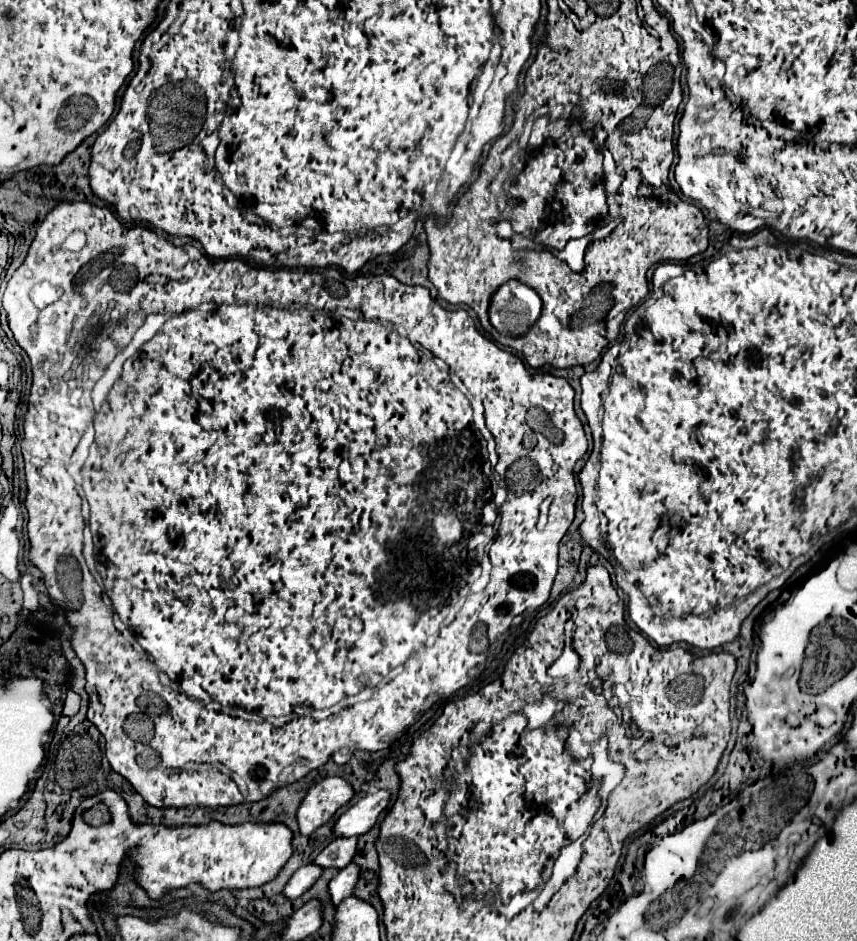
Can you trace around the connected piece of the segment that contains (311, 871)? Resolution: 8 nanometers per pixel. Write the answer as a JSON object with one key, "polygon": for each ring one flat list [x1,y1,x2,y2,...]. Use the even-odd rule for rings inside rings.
{"polygon":[[307,864,307,866,303,866,303,868,299,868,295,874,293,874,293,878,289,880,289,884,285,886,285,890,283,890,283,894,287,896,287,898,299,898,305,890,309,890,319,878,321,878,321,874,323,874,323,868,319,868,317,864]]}

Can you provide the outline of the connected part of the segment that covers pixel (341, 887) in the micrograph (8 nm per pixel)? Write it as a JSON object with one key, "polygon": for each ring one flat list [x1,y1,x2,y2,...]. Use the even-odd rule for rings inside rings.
{"polygon":[[351,862,343,870,339,870,339,874,329,882,329,892,331,892,333,904,341,904,347,896,353,894,353,888,359,880,359,874,361,874,361,868,355,862]]}

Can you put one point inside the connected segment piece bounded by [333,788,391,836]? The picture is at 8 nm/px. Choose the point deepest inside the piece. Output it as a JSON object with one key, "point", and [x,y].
{"point":[360,818]}

